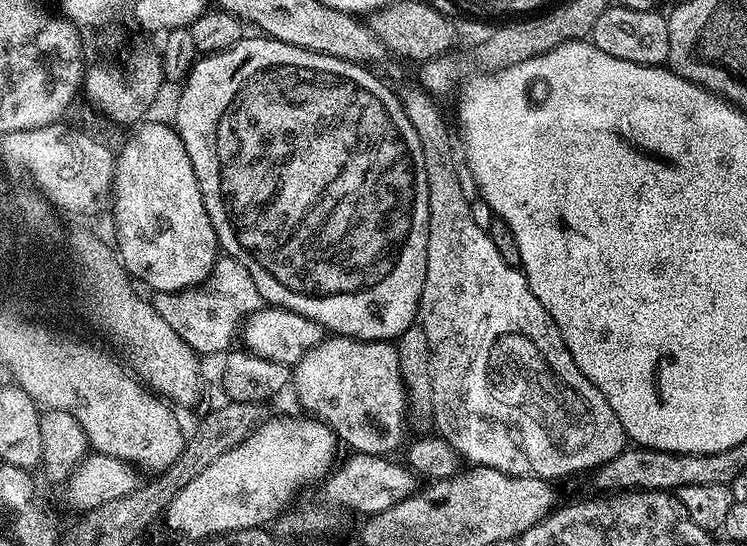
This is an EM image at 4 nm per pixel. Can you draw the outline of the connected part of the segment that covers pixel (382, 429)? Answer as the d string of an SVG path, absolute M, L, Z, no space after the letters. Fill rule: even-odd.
M331 335L294 365L301 409L327 424L352 447L353 453L392 454L400 443L405 443L404 415L410 412L398 354L396 344L387 340L351 340Z

